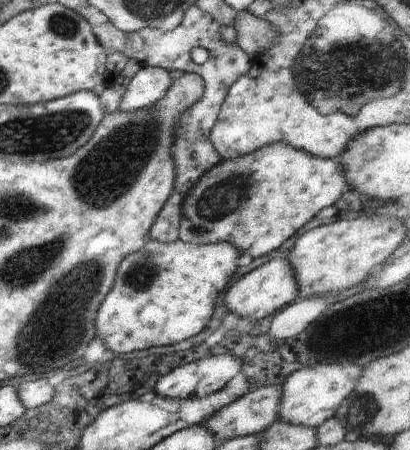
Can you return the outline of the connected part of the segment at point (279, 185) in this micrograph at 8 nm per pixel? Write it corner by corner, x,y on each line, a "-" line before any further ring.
284,142
265,145
239,158
221,160
200,177
184,198
179,239
193,244
226,242
232,244
240,255
251,255
254,259
278,249
317,211
334,206
346,193
349,193
348,183
338,159
316,157

